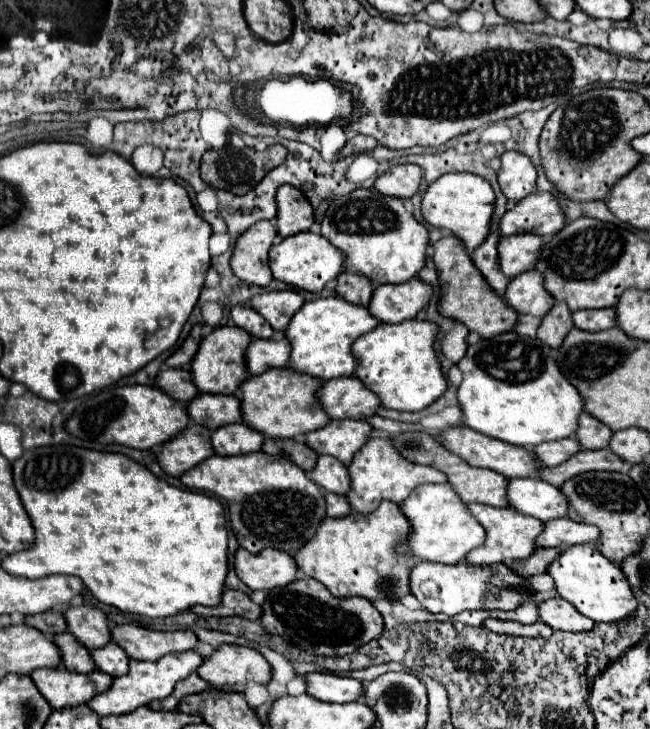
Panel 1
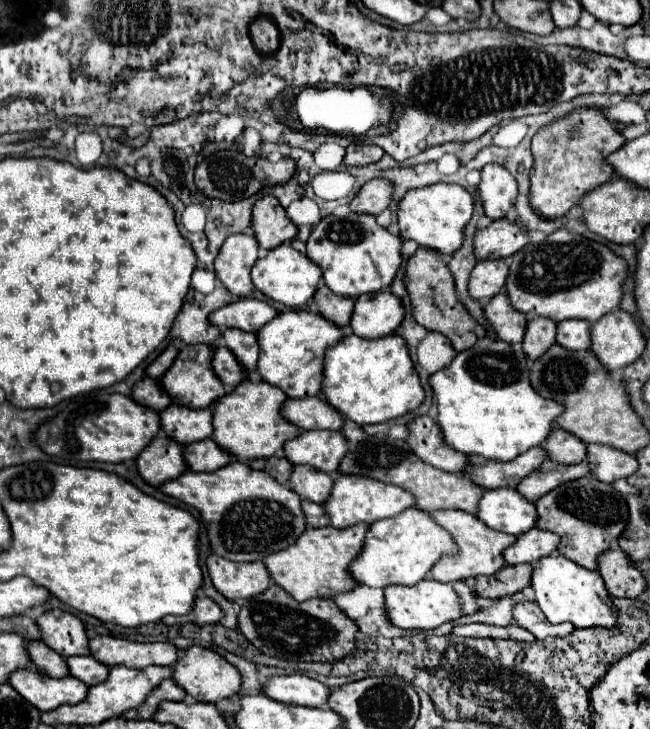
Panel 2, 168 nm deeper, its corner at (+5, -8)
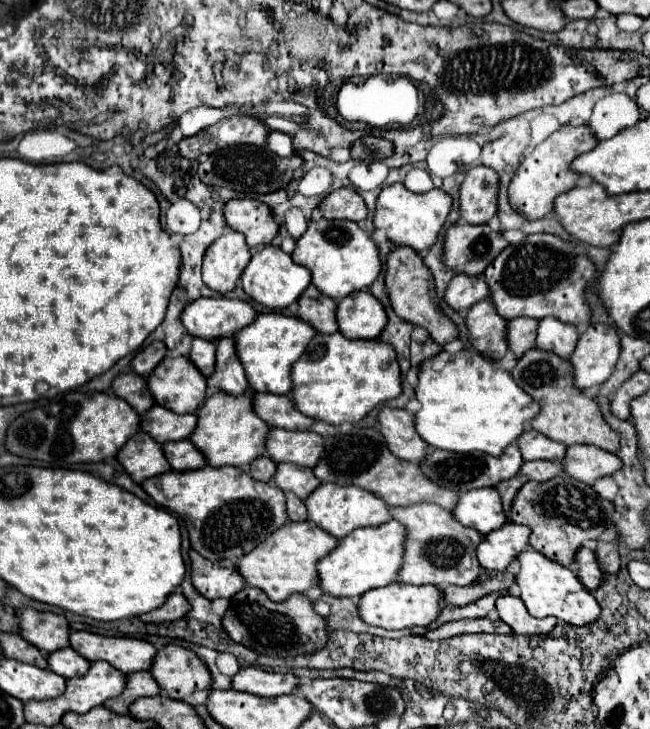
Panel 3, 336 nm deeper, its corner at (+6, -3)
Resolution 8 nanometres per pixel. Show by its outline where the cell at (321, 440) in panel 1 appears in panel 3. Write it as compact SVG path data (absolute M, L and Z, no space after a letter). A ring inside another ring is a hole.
M271 429L267 437L267 455L275 463L295 463L313 469L325 449L325 439L315 431Z

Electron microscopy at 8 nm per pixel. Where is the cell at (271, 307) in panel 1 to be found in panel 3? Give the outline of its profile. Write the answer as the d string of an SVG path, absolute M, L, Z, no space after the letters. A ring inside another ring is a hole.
M197 299L183 309L183 325L193 337L217 341L221 337L231 337L243 327L253 323L257 311L251 303L241 299Z

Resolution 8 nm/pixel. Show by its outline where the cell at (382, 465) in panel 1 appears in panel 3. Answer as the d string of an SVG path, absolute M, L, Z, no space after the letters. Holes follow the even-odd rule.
M321 483L307 499L305 499L307 511L309 511L309 521L313 521L317 527L329 531L337 539L347 537L353 529L357 527L367 527L367 525L381 525L391 519L389 505L373 495L371 491L357 487L357 485L335 485L335 483Z

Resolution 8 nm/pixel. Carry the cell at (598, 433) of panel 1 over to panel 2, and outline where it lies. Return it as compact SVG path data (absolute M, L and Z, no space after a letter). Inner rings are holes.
M554 428L542 446L548 452L548 458L560 464L580 464L586 458L586 446L560 428Z

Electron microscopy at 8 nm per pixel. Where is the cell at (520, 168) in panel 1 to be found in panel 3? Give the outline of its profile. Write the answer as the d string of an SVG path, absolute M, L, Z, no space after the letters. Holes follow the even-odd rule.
M485 165L471 167L465 173L465 181L461 183L459 193L461 217L473 225L487 223L497 213L499 175Z

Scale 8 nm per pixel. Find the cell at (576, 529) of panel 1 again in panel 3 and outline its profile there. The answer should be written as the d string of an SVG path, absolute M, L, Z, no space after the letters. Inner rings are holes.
M507 523L499 531L487 533L487 539L477 547L477 559L485 569L503 571L507 569L517 555L527 549L531 529L517 523Z

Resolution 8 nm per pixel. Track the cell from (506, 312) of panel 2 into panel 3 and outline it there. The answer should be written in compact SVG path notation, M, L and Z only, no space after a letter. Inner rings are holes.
M489 297L469 309L465 323L469 327L471 345L477 351L483 351L483 355L487 353L495 361L507 353L507 319L495 311L495 305Z

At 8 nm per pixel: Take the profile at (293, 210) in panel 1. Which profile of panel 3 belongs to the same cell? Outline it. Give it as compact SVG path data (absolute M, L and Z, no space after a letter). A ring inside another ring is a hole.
M231 199L225 207L227 225L241 231L249 247L269 245L279 233L279 223L275 223L269 205L257 199Z

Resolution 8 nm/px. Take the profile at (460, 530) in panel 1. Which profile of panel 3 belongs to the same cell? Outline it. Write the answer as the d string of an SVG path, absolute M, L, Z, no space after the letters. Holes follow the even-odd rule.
M395 519L383 523L383 527L361 527L359 531L353 531L339 541L339 547L331 551L331 555L317 563L321 589L335 597L357 597L369 589L385 587L397 581L405 557L405 541L407 527Z

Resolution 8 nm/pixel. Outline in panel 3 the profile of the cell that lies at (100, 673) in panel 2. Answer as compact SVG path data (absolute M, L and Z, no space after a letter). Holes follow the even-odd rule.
M71 647L59 649L59 651L55 651L55 653L49 655L49 669L51 671L59 671L59 675L63 675L65 679L83 677L89 671L89 667L91 667L91 663L87 659L83 659Z

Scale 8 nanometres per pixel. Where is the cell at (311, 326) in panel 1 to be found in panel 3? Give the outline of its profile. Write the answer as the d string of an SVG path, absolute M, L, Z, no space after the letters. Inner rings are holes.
M261 313L251 325L235 333L239 359L245 367L249 387L263 393L277 393L277 395L291 393L293 363L301 359L301 355L305 353L307 345L315 335L317 331L315 327L311 327L311 323L283 313Z

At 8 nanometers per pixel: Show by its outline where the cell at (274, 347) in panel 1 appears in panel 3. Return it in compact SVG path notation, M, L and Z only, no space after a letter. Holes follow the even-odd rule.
M197 337L193 339L189 359L199 367L199 371L203 371L205 377L211 377L215 371L215 351L217 351L217 347L213 341L197 339Z

